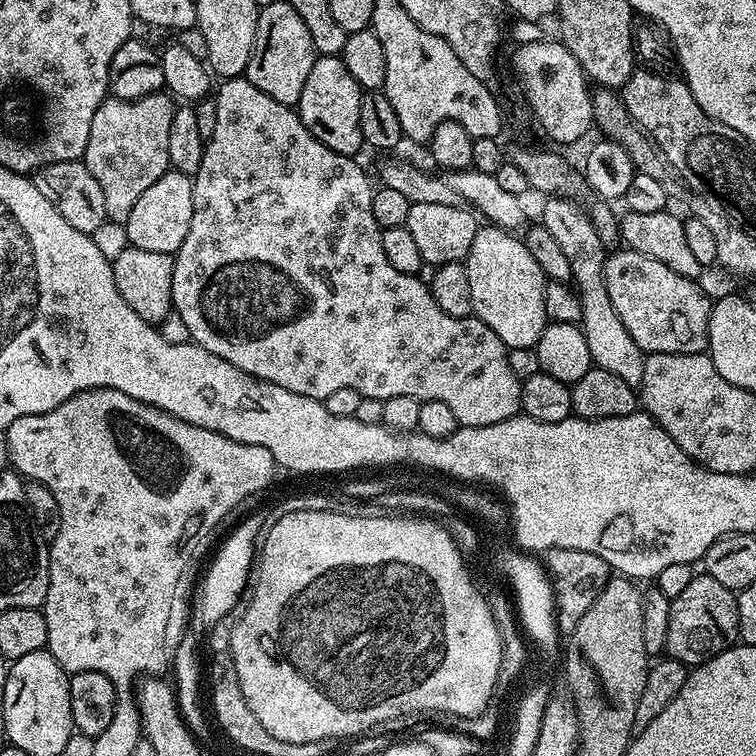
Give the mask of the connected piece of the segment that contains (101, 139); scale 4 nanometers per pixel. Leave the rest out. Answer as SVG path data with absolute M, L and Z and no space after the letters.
M164 90L137 100L106 98L98 106L94 114L94 122L90 122L90 142L86 142L82 159L84 165L90 170L90 174L94 174L98 186L102 186L106 214L114 223L127 222L130 218L130 210L134 210L134 205L138 202L138 198L142 198L142 193L150 186L154 186L154 182L158 182L158 178L162 178L164 172L169 171L170 122L174 122L176 110L177 105L173 97Z

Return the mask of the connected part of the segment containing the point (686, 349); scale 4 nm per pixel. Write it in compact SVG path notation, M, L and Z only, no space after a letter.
M627 246L612 251L607 253L604 263L606 291L622 325L641 351L645 354L704 352L708 347L708 323L713 301L708 300L699 283L682 278L682 274L674 274L670 266L662 266L662 262L654 262L654 258L646 258L646 254L638 254Z

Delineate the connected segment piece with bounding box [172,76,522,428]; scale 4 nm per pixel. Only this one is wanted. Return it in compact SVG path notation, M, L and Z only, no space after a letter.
M234 76L223 81L220 89L214 92L218 118L214 122L214 134L206 137L202 166L198 166L192 177L194 190L194 214L190 218L190 230L186 230L186 242L174 254L174 274L172 275L172 306L186 322L191 343L200 344L210 354L218 354L226 362L233 364L239 372L256 376L259 380L282 386L294 394L302 394L311 400L324 401L334 394L334 390L358 390L362 398L389 400L395 396L409 396L421 402L433 400L450 406L457 425L465 428L490 426L494 422L508 420L511 416L521 415L520 386L522 381L510 370L508 349L481 320L475 315L454 318L441 310L434 302L431 287L420 281L419 275L402 274L386 262L382 254L380 232L370 210L374 184L355 163L351 156L343 156L330 146L322 146L304 128L299 111L295 107L274 102L270 94L262 94L244 76Z

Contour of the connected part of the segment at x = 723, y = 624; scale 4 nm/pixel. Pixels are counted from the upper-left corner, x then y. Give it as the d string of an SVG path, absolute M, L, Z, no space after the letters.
M693 575L690 586L669 603L664 652L673 660L695 666L733 647L740 640L737 599L737 593L722 586L722 582L712 576Z

